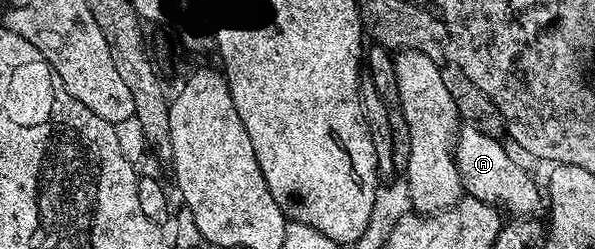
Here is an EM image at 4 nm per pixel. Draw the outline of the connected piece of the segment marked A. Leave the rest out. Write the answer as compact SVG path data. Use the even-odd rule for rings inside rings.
M463 124L458 130L458 140L454 142L454 162L460 171L462 188L465 196L474 197L478 201L483 201L485 205L493 205L499 211L505 211L510 215L517 215L526 219L538 208L543 208L544 193L538 189L527 172L522 168L517 168L515 164L507 158L501 140L496 137L484 135L476 127Z

